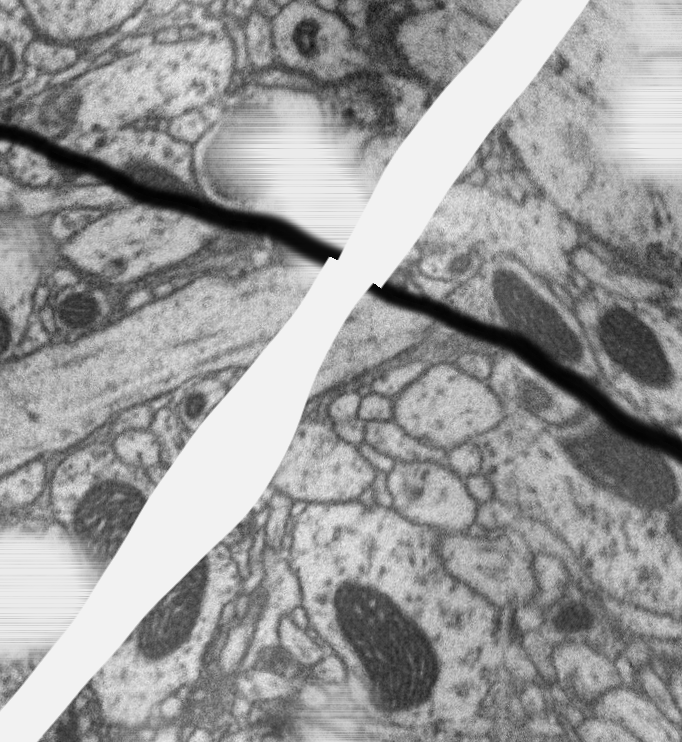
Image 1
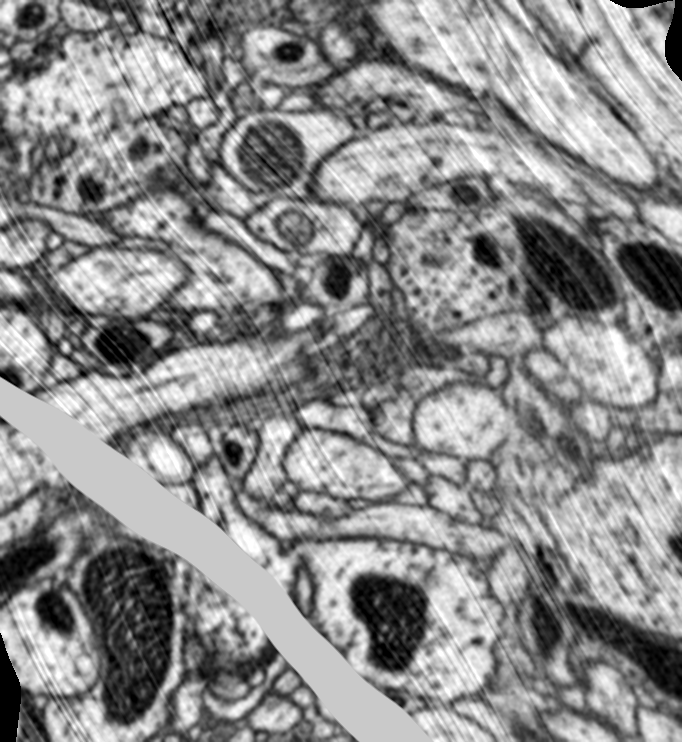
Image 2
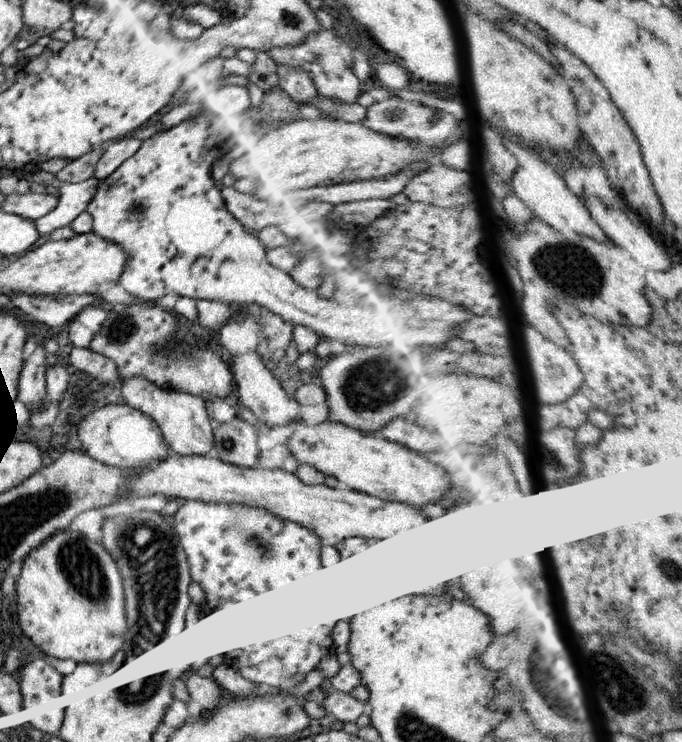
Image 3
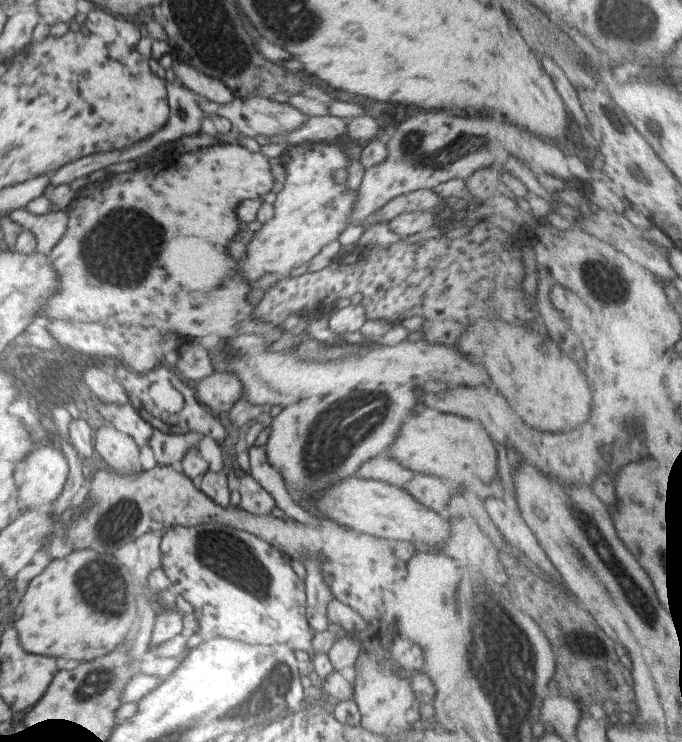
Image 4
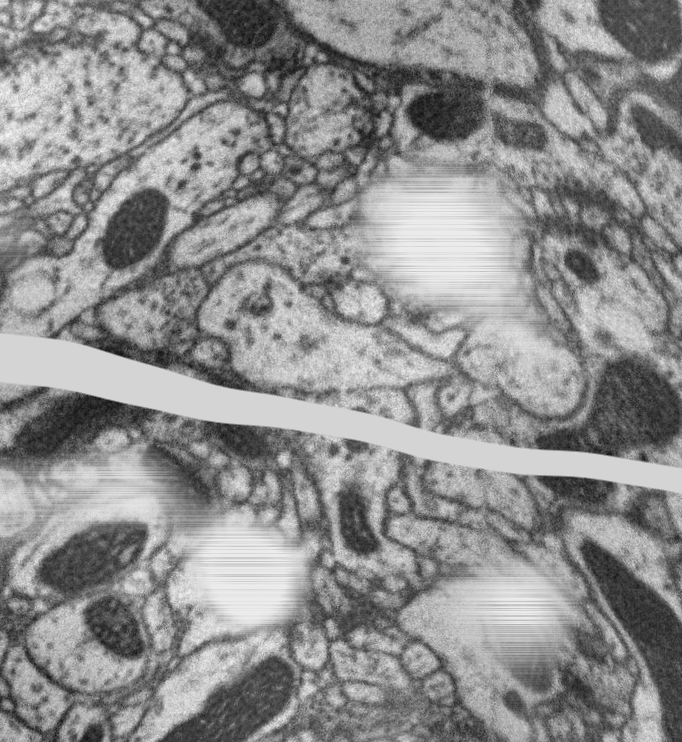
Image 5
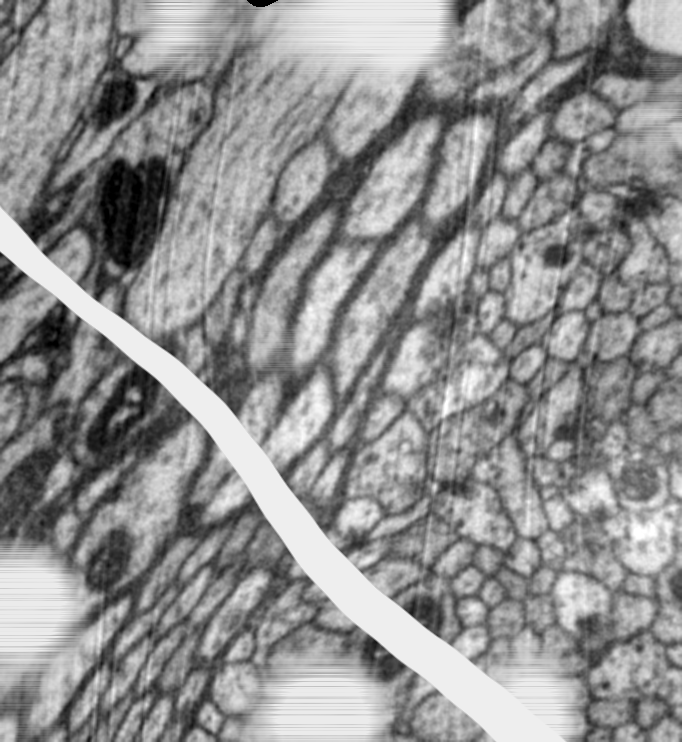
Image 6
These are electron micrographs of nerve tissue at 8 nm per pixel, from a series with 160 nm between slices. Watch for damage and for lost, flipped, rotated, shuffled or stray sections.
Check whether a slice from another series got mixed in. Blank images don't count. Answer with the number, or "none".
6

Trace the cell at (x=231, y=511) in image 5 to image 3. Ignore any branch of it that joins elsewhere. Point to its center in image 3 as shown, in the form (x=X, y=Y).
(x=236, y=443)

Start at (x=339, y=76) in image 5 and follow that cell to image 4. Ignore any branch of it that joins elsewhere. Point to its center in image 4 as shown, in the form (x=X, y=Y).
(x=313, y=212)

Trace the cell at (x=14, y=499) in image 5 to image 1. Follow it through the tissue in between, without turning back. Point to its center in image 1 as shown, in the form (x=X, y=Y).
(x=21, y=489)

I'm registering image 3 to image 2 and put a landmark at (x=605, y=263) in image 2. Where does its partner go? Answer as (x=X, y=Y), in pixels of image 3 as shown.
(x=532, y=271)

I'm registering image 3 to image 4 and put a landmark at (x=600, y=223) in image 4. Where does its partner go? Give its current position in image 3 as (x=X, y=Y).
(x=562, y=205)

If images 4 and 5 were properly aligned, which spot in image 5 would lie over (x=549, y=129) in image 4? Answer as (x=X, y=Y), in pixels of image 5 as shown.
(x=552, y=114)

